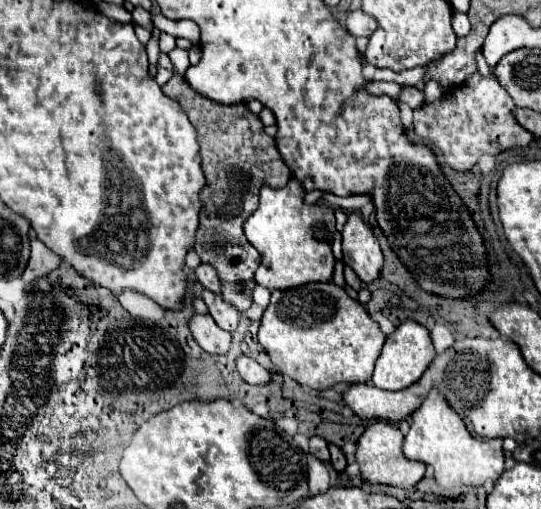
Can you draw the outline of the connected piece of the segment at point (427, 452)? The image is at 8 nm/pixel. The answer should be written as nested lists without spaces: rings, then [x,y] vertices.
[[[432,389],[420,409],[410,415],[410,431],[404,439],[404,455],[434,467],[434,477],[442,487],[484,485],[488,479],[498,479],[504,473],[502,439],[478,441],[472,437],[458,413],[440,397],[440,389]]]

